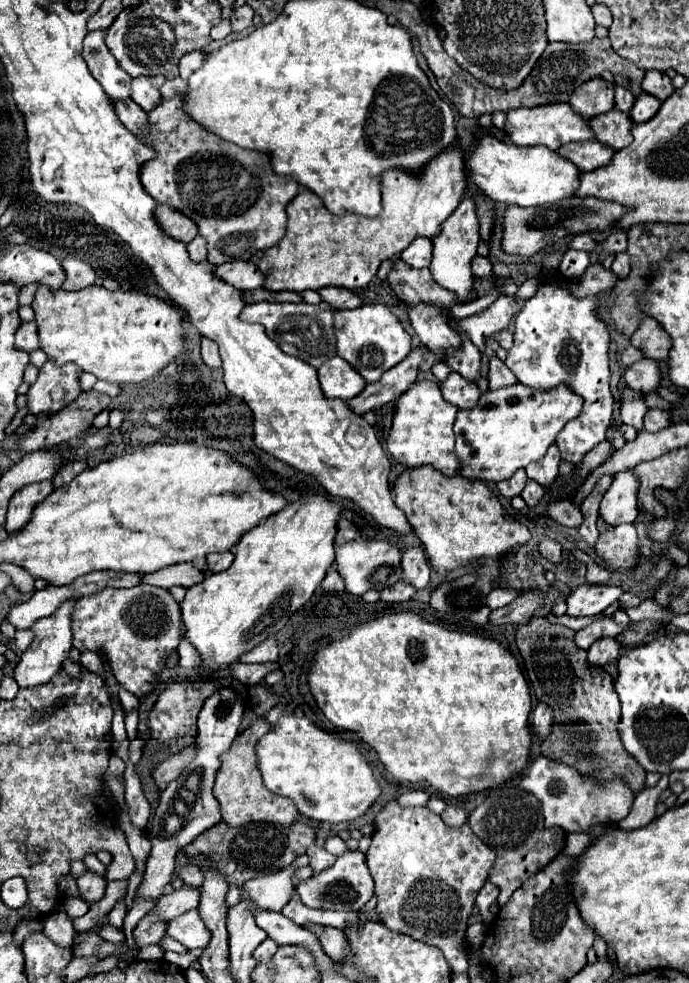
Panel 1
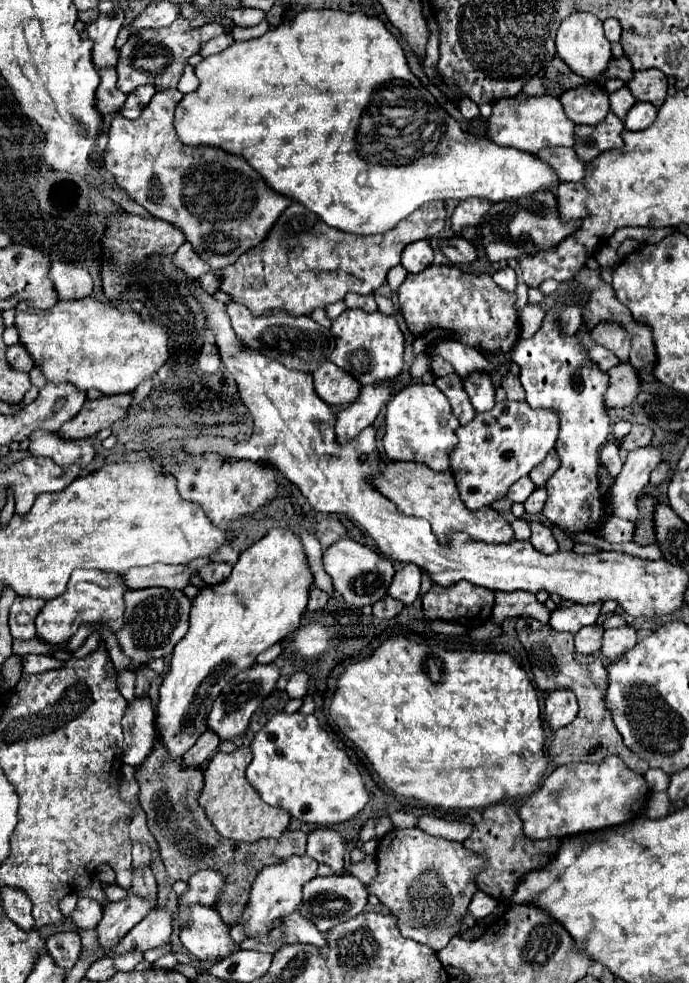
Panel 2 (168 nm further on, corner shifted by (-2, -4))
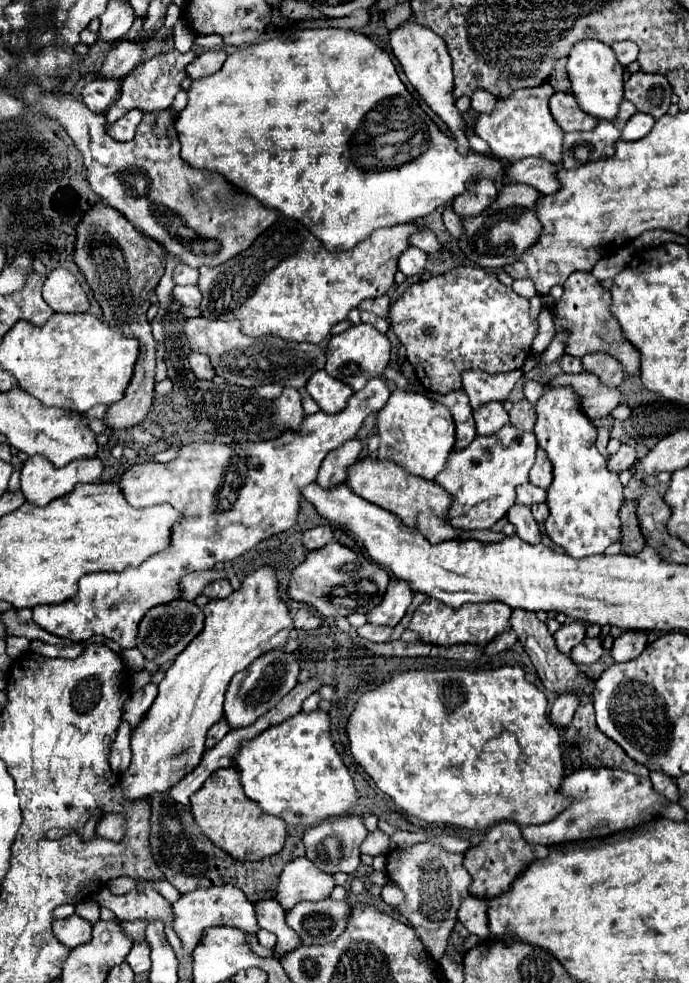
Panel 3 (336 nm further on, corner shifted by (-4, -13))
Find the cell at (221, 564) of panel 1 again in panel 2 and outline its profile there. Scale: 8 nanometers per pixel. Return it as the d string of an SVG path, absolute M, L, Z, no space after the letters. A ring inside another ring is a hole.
M208 563L200 569L198 575L206 585L218 585L230 577L230 571L232 571L232 565L228 563Z

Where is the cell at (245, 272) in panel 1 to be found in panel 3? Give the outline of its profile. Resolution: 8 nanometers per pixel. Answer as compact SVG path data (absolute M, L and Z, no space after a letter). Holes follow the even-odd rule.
M174 286L172 292L182 306L200 306L202 302L202 292L198 286Z

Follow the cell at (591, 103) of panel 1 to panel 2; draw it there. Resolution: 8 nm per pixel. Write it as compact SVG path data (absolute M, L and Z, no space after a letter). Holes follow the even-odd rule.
M578 85L568 89L560 95L560 103L576 125L594 125L602 121L610 111L608 93L596 85Z

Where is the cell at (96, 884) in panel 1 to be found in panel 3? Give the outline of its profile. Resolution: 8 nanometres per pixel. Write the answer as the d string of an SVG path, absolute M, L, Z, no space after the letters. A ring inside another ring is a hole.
M72 914L66 920L56 920L52 930L54 930L54 936L62 944L66 944L70 948L76 948L80 944L86 944L92 938L92 922L90 920L84 920L78 914Z

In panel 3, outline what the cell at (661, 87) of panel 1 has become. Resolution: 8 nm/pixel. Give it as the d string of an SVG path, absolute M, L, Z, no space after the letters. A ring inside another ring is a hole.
M636 72L624 84L624 98L640 112L652 114L656 120L668 112L672 88L662 74Z

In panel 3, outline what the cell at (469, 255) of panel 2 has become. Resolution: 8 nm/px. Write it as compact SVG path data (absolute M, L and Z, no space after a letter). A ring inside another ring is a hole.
M418 230L416 234L412 234L410 240L412 240L412 246L424 250L426 254L440 252L440 244L438 244L438 240L436 240L436 236L434 236L432 230Z

